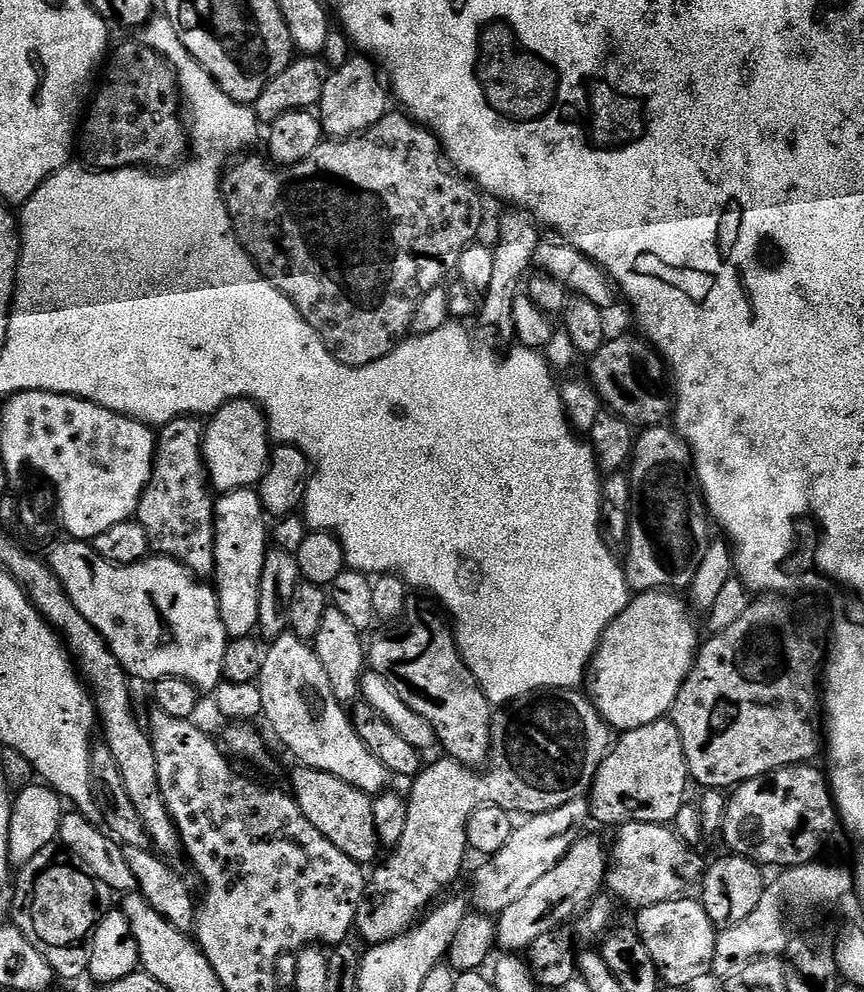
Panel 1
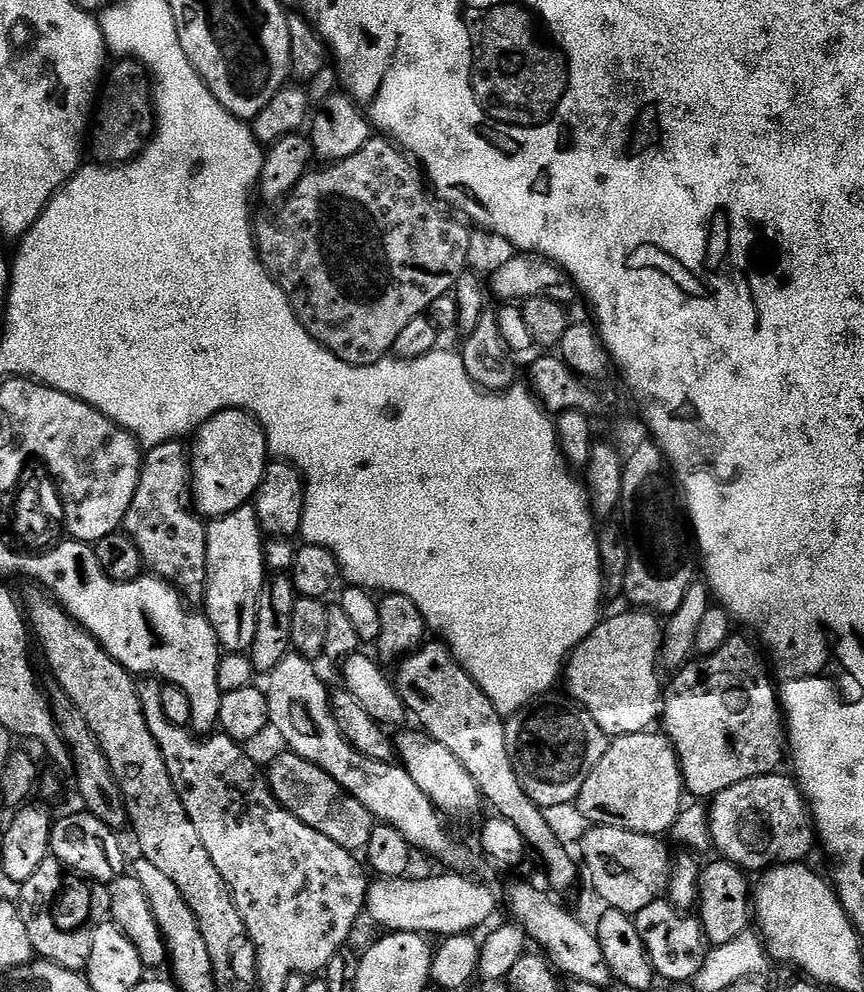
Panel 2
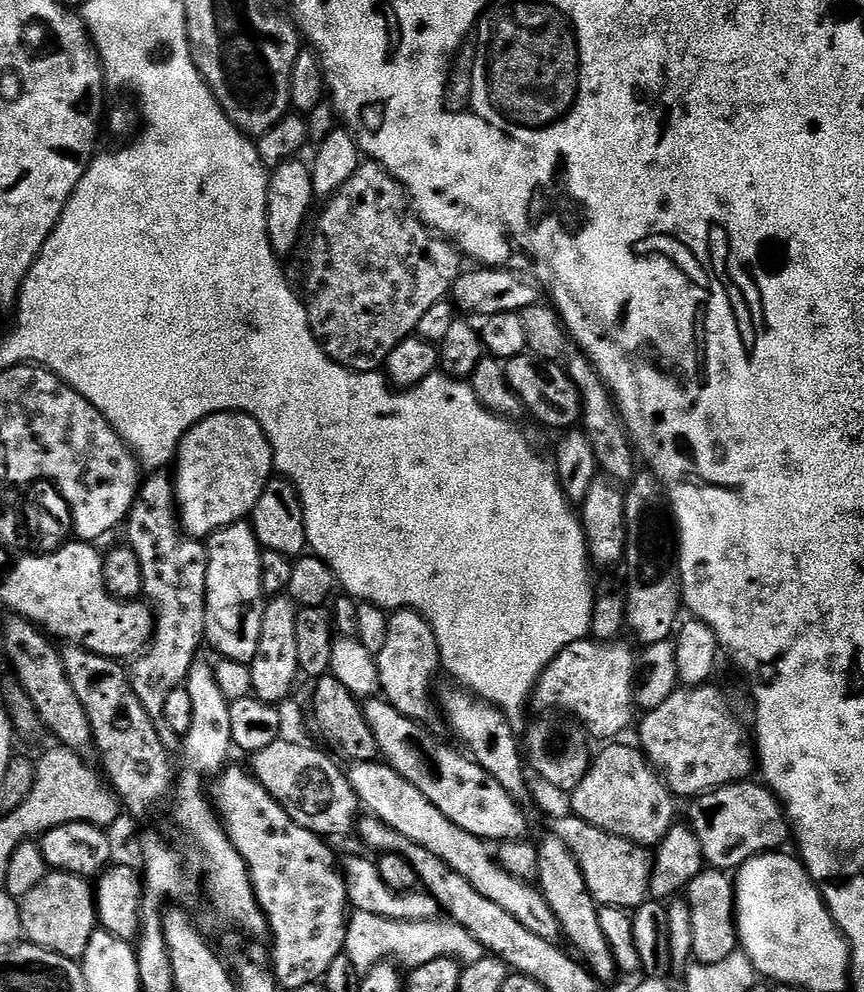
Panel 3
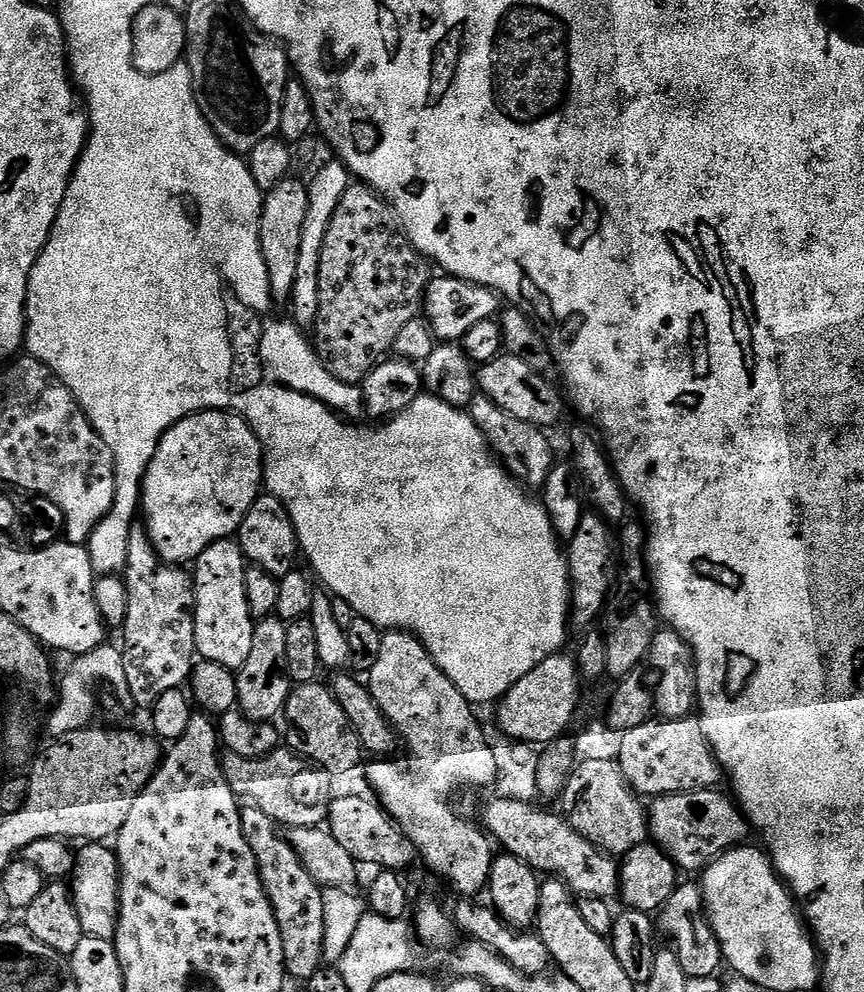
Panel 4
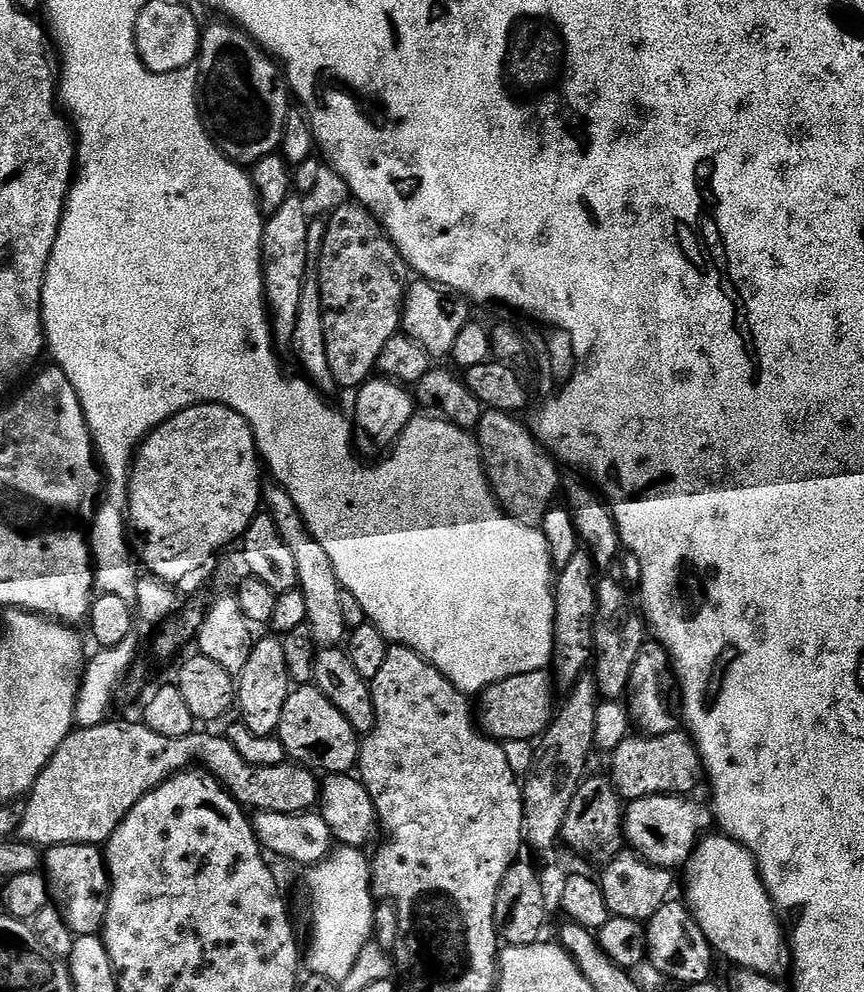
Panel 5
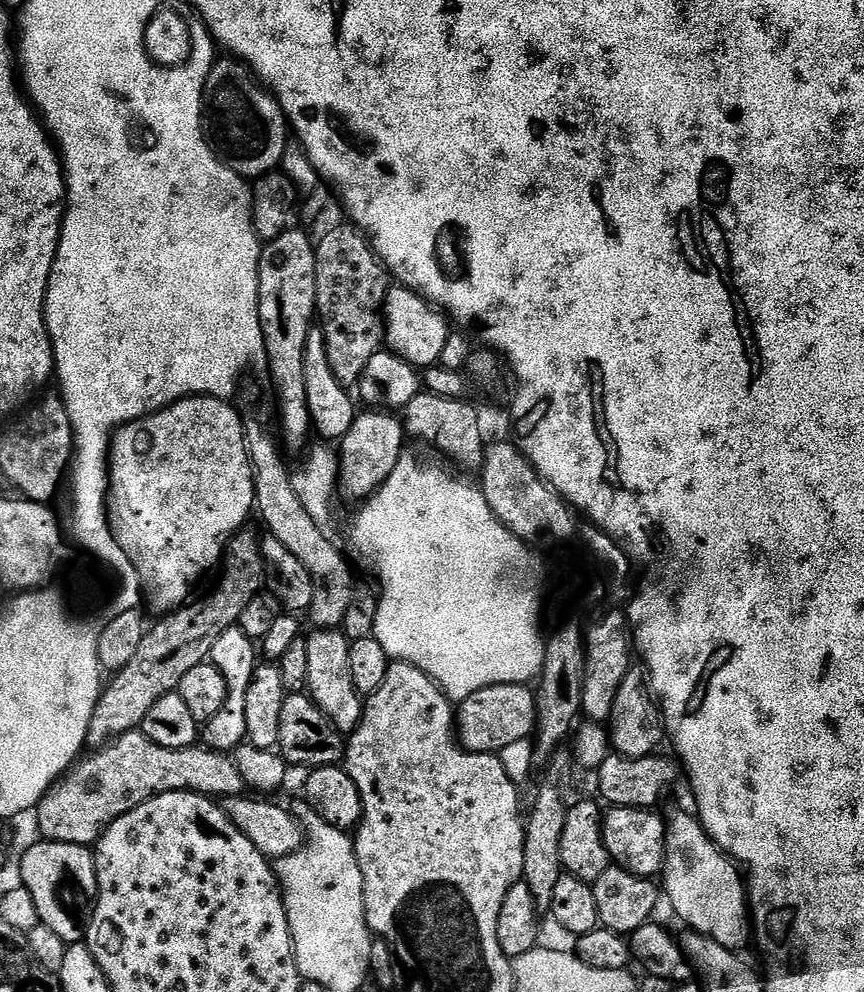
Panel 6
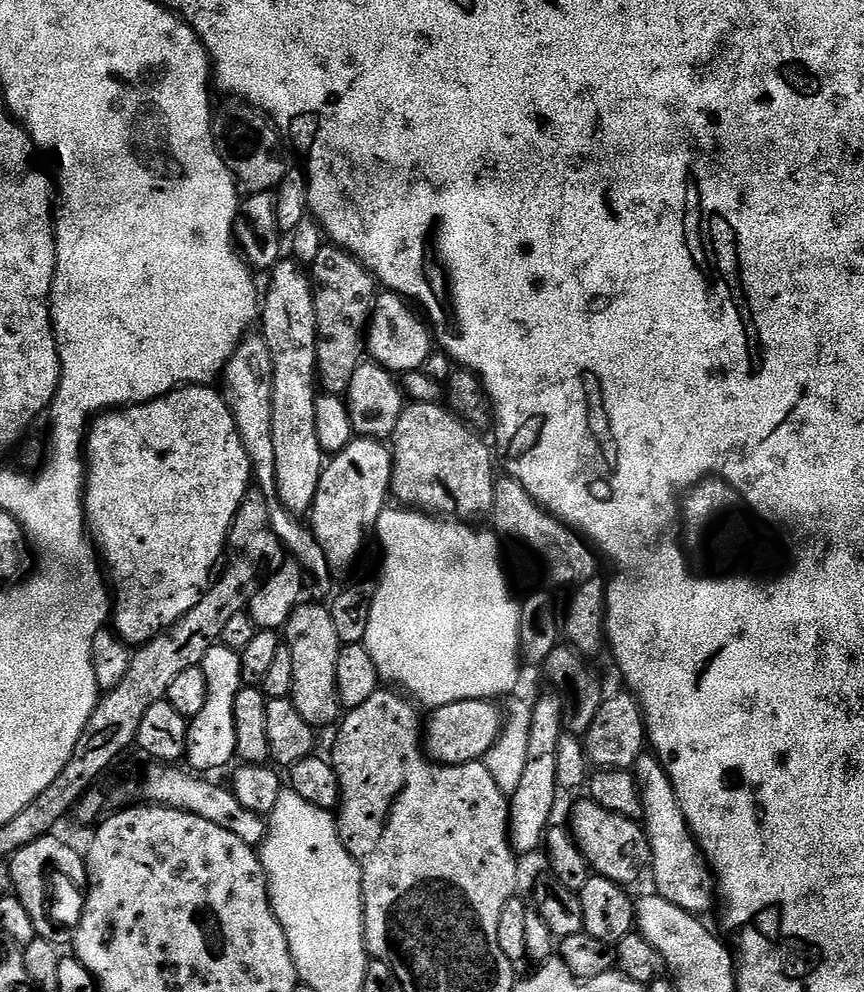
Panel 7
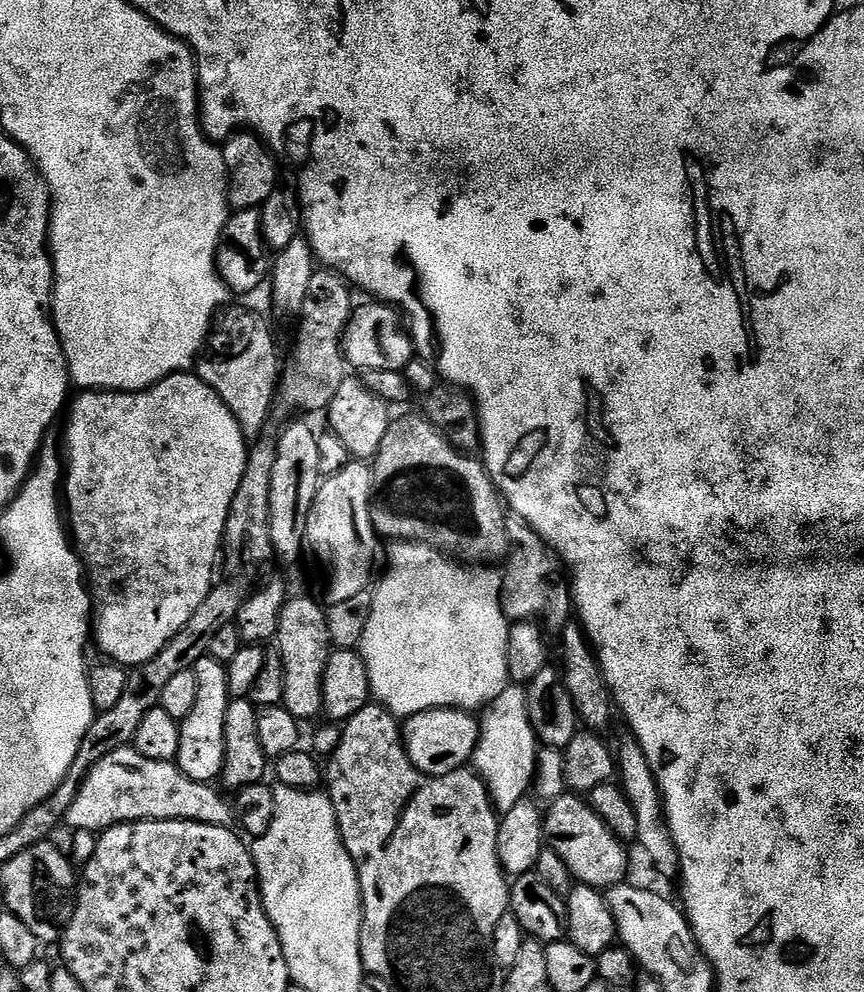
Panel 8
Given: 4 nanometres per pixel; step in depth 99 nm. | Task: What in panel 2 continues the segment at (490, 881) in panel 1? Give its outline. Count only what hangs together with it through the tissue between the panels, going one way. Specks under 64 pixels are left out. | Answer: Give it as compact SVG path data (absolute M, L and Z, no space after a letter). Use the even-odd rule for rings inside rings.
M464 874L428 876L425 880L376 878L364 899L366 916L388 932L418 932L432 938L462 936L480 928L496 912L496 896L484 884Z

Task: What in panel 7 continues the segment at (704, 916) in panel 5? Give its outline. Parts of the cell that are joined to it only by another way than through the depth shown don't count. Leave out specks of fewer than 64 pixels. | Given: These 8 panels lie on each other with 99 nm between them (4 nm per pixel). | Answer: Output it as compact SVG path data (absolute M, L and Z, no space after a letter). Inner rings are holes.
M645 750L636 759L634 775L637 784L640 785L644 806L644 819L642 821L644 832L648 835L650 850L652 851L652 863L650 876L656 883L655 891L666 902L674 902L682 910L693 914L705 914L712 908L712 896L714 900L714 877L708 859L692 827L688 824L686 814L678 800L678 794L674 790L674 782L670 782L668 770L661 764L655 754Z

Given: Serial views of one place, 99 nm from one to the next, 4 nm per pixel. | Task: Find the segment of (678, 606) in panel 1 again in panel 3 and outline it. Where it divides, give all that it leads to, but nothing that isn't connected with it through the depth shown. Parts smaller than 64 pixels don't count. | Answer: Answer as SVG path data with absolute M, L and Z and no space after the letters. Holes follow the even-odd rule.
M585 638L570 642L570 646L563 648L550 666L542 670L534 689L534 704L540 710L575 718L593 741L612 742L623 737L620 735L632 724L638 656L635 651L632 653L631 643L623 644L622 641L617 638L597 642Z

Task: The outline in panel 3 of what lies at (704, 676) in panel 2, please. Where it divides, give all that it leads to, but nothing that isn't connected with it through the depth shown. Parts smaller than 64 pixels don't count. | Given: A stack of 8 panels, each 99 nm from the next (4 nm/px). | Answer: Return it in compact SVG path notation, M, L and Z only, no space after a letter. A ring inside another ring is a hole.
M709 682L677 687L670 698L666 698L666 702L658 706L658 710L643 713L638 747L673 797L695 798L716 788L725 788L727 784L747 781L751 777L748 775L754 772L754 744L750 739L749 729L747 732L743 722L732 713L723 690L714 685L715 683Z

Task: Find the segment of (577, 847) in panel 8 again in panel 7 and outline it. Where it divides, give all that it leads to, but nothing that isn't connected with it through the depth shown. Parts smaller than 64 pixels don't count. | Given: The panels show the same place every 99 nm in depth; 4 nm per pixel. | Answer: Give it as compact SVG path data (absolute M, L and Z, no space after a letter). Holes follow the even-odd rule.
M583 798L572 808L570 827L580 849L586 854L591 871L597 876L605 876L625 886L645 875L652 863L652 851L648 835L644 832L643 823L626 818L622 814L614 814L602 806L595 804L590 798Z

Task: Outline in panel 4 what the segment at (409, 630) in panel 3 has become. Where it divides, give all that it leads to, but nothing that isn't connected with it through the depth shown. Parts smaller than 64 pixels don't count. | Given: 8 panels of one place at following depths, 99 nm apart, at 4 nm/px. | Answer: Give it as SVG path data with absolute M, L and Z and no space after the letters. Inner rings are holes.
M399 630L389 631L382 638L382 650L378 654L378 662L374 662L374 666L366 674L366 683L370 694L374 698L374 702L384 712L384 717L390 721L393 728L396 730L397 737L400 737L408 743L408 752L412 757L409 760L396 760L397 758L376 758L371 762L372 765L368 768L368 780L372 783L371 791L374 793L375 799L379 800L384 806L384 811L392 817L393 820L399 824L400 829L408 835L408 841L416 847L419 859L425 860L428 863L428 868L432 872L437 872L440 876L445 876L454 887L460 891L460 894L476 894L472 892L485 891L488 875L492 869L492 861L494 859L493 841L490 839L487 831L479 823L471 824L468 820L463 820L462 817L456 813L456 808L452 804L448 804L452 800L452 795L455 794L459 788L484 788L495 785L496 778L499 774L498 763L495 761L495 750L486 744L484 741L483 730L470 712L470 704L464 695L458 690L458 686L454 686L454 682L450 682L450 678L446 678L446 674L434 662L434 658L426 650L426 646L421 640L413 636L410 632L401 632Z

